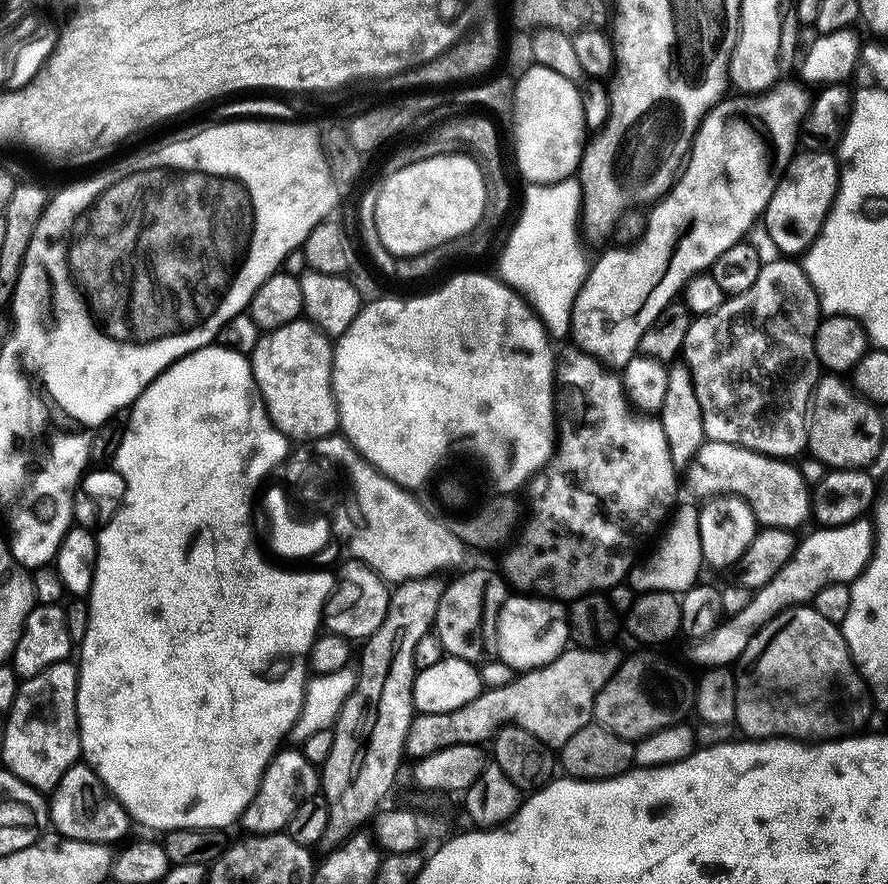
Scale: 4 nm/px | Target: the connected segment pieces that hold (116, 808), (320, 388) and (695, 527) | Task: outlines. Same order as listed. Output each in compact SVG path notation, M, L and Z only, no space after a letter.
M77 762L73 768L66 770L66 774L62 774L62 782L58 782L58 786L52 789L50 793L48 814L51 827L59 835L71 840L94 842L95 844L106 844L109 846L115 845L115 840L122 839L128 832L128 824L130 825L128 811L113 798L112 793L109 792L108 787L98 778L95 770L83 762Z
M301 318L273 332L264 332L250 353L252 373L268 417L289 441L315 442L337 431L340 415L332 393L332 350L334 344L312 321Z
M682 504L671 513L670 519L659 537L660 545L645 558L644 564L642 560L629 572L627 583L631 584L637 593L674 592L683 594L701 579L700 568L703 569L705 563L700 537L700 508L697 505Z

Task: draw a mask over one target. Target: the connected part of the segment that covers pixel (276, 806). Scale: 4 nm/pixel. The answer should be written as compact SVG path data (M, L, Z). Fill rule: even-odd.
M292 746L277 751L262 774L254 798L240 815L239 823L244 824L245 828L243 831L248 834L283 833L287 829L290 818L294 818L294 810L298 810L298 806L306 802L306 798L317 795L321 784L317 765L309 762L304 757L303 751Z

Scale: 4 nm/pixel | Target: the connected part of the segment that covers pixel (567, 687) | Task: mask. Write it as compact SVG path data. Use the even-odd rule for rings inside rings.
M569 646L564 649L562 654L558 654L558 658L554 658L554 662L541 668L521 671L506 686L485 687L480 696L474 698L474 702L466 702L466 706L458 706L458 710L450 710L446 714L421 712L413 715L412 724L408 727L408 741L404 743L405 753L409 757L412 756L413 761L417 761L423 760L425 756L430 756L437 751L446 750L450 746L458 746L459 744L483 745L484 740L491 741L501 728L509 726L526 730L530 734L534 734L534 738L538 738L538 742L542 742L553 750L559 750L563 744L570 742L570 738L574 738L574 734L578 734L578 730L593 723L594 702L598 698L602 686L606 686L606 682L610 682L610 678L620 669L622 663L622 655L620 656L619 650L608 648L612 646L580 647L584 648Z

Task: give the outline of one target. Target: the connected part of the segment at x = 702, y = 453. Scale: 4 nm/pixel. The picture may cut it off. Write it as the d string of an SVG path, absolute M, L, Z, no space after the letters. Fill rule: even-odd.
M705 439L688 465L686 475L689 486L703 498L740 496L752 507L757 525L796 530L810 516L810 484L804 481L803 474L792 464L795 463L734 446L730 442Z

